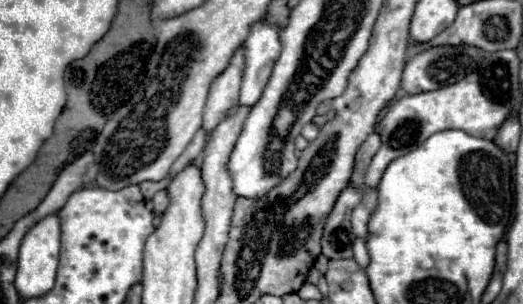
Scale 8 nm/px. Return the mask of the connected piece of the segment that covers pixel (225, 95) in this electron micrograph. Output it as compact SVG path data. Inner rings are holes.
M238 49L228 69L214 79L206 109L204 109L204 119L202 119L202 129L206 133L212 133L214 127L226 117L228 109L238 105L242 67L244 67L244 51Z

